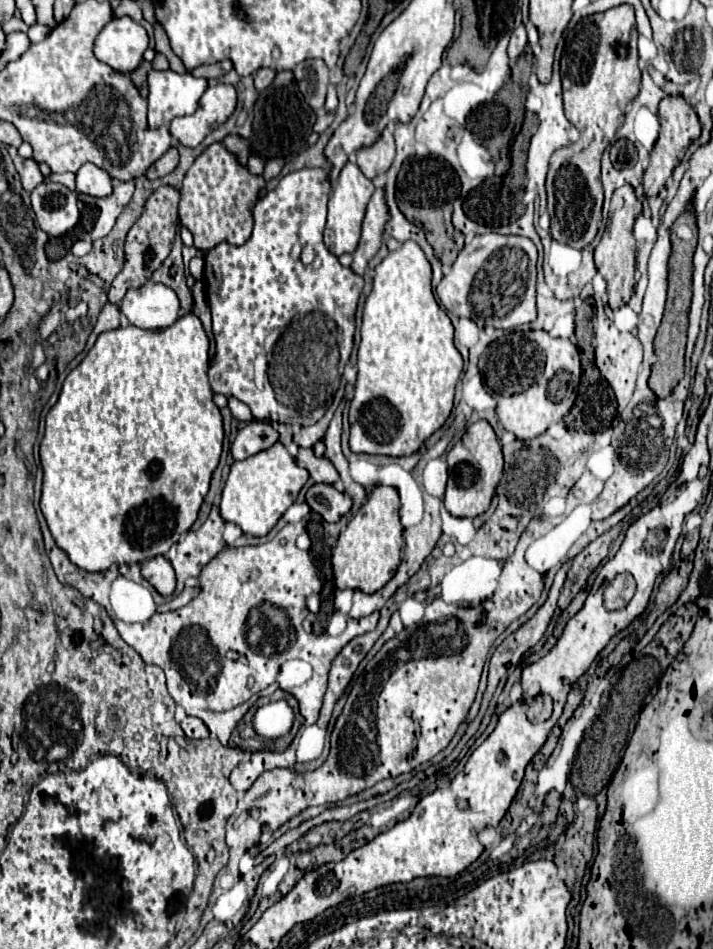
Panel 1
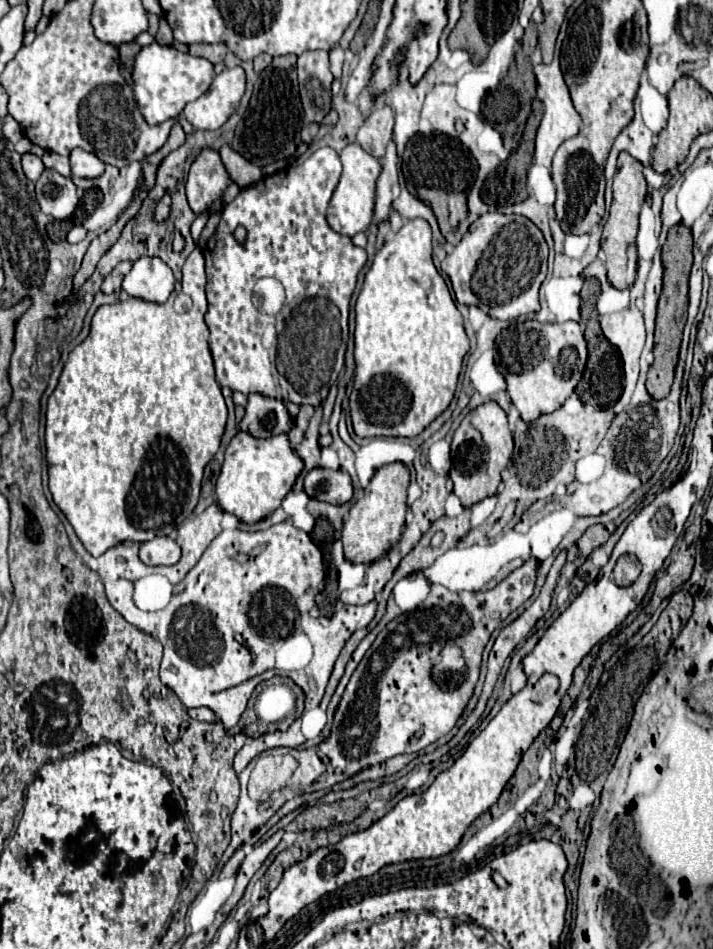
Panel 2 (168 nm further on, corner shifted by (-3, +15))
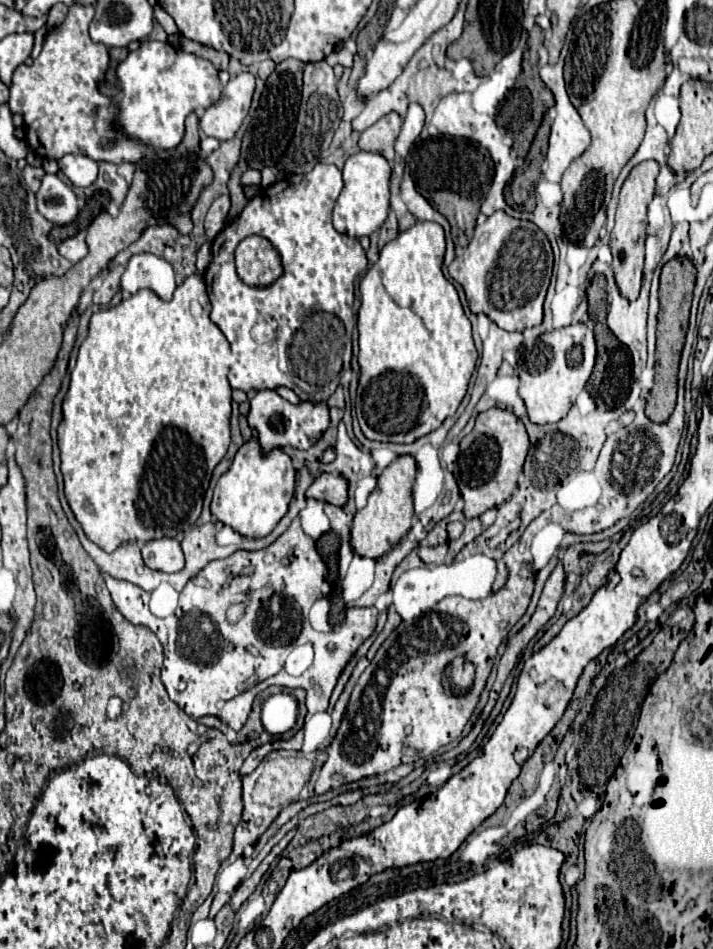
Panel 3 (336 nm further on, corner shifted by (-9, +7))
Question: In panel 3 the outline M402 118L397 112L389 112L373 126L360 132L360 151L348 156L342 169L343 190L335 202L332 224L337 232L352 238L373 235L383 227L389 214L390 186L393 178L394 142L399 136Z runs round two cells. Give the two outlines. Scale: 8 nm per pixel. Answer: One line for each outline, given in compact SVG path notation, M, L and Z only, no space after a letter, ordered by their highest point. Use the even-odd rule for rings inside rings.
M389 112L373 126L360 132L358 146L360 151L376 152L387 159L388 164L394 163L394 142L399 136L402 118L397 112Z
M358 151L348 156L342 169L343 190L335 202L332 224L337 232L352 238L373 235L383 227L389 214L390 186L393 166L381 154Z

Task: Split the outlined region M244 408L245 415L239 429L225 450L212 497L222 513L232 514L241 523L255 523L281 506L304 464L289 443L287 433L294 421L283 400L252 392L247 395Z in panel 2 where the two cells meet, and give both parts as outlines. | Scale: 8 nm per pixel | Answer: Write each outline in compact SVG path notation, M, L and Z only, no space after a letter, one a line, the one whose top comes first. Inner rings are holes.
M252 392L247 395L244 406L245 415L239 428L249 432L254 438L271 438L271 436L288 433L294 424L290 412L283 400Z
M239 428L225 450L221 472L214 482L212 497L222 513L232 514L241 523L255 523L263 520L272 510L277 510L304 468L303 460L299 459L295 449L291 447L287 433L260 439Z

